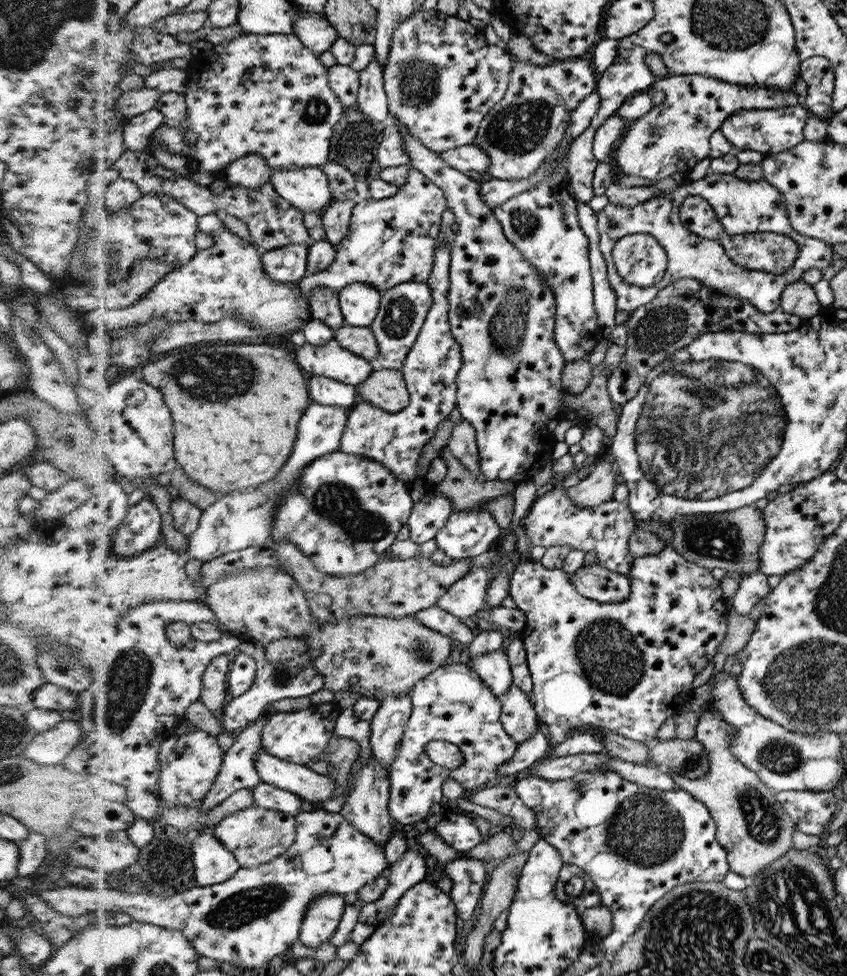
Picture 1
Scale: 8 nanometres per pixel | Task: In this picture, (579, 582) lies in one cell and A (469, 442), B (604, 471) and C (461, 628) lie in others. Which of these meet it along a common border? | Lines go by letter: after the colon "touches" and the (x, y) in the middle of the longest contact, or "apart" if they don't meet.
A: apart
B: apart
C: apart

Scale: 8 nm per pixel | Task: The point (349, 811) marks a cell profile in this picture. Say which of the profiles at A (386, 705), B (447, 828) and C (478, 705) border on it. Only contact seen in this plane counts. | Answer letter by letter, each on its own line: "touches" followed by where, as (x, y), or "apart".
A: touches (381, 764)
B: apart
C: touches (389, 801)

